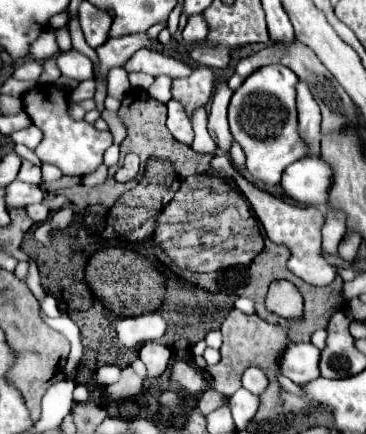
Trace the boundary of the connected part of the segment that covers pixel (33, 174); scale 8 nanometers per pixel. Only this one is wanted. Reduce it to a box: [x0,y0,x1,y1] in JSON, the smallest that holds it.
[17,160,41,184]

